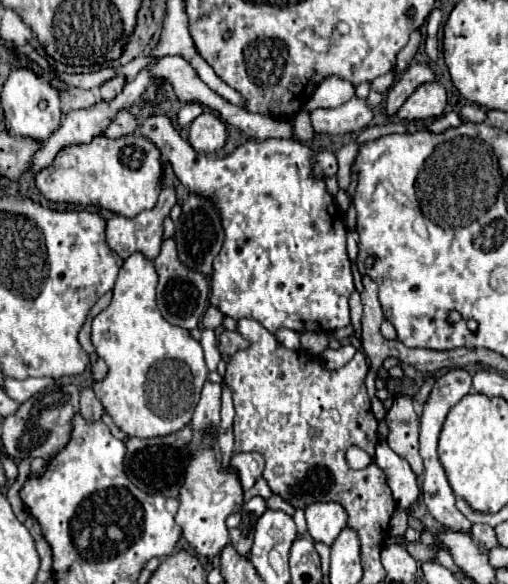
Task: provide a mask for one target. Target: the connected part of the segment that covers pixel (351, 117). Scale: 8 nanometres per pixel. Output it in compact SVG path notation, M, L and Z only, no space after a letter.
M352 96L336 108L316 108L310 112L314 132L328 132L330 136L360 132L372 120L372 108L366 98Z

